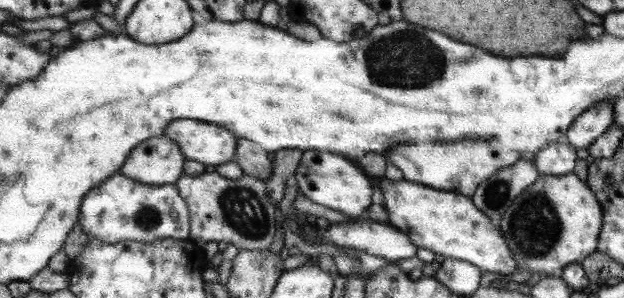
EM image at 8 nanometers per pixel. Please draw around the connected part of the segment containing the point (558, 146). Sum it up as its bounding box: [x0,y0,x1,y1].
[531,136,576,176]

